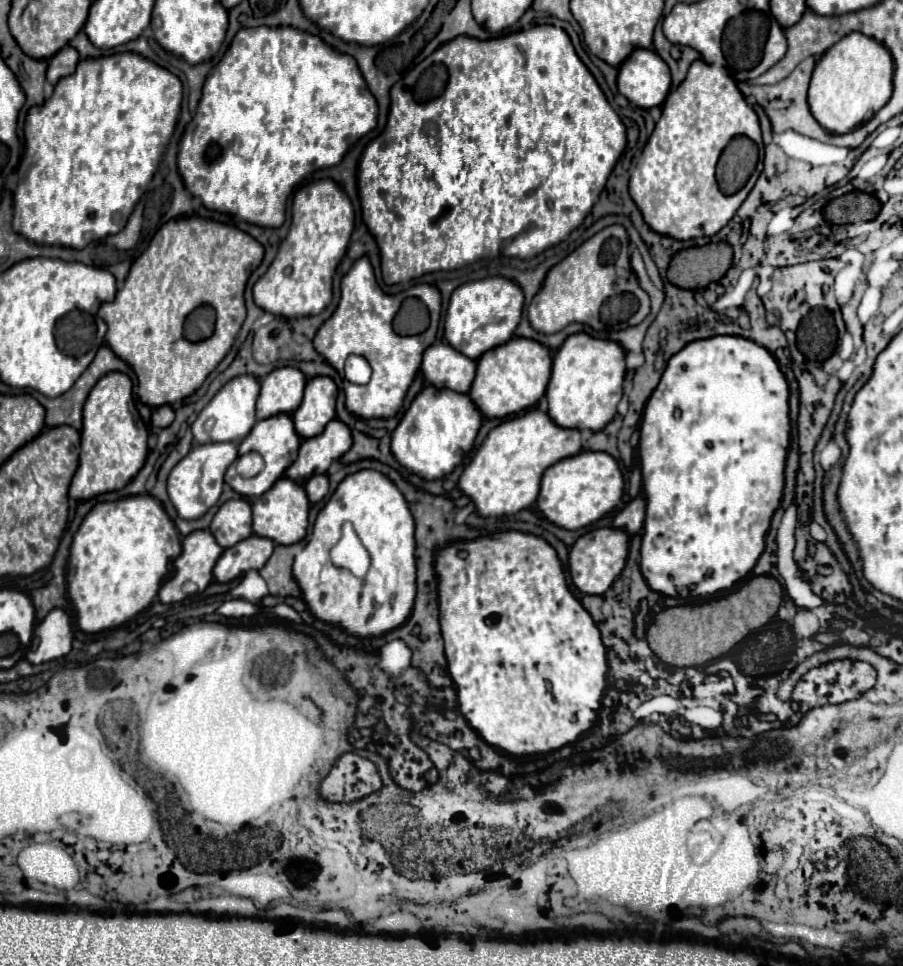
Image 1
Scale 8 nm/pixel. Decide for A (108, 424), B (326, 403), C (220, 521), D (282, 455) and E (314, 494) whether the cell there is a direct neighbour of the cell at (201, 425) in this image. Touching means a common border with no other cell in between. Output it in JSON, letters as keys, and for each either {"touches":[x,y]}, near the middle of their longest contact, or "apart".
{"A":"apart","B":"apart","C":"apart","D":{"touches":[248,432]},"E":"apart"}

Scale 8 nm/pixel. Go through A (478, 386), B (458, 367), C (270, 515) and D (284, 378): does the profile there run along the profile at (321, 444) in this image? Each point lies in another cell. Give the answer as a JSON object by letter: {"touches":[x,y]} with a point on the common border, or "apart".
{"A":"apart","B":"apart","C":{"touches":[293,480]},"D":"apart"}

